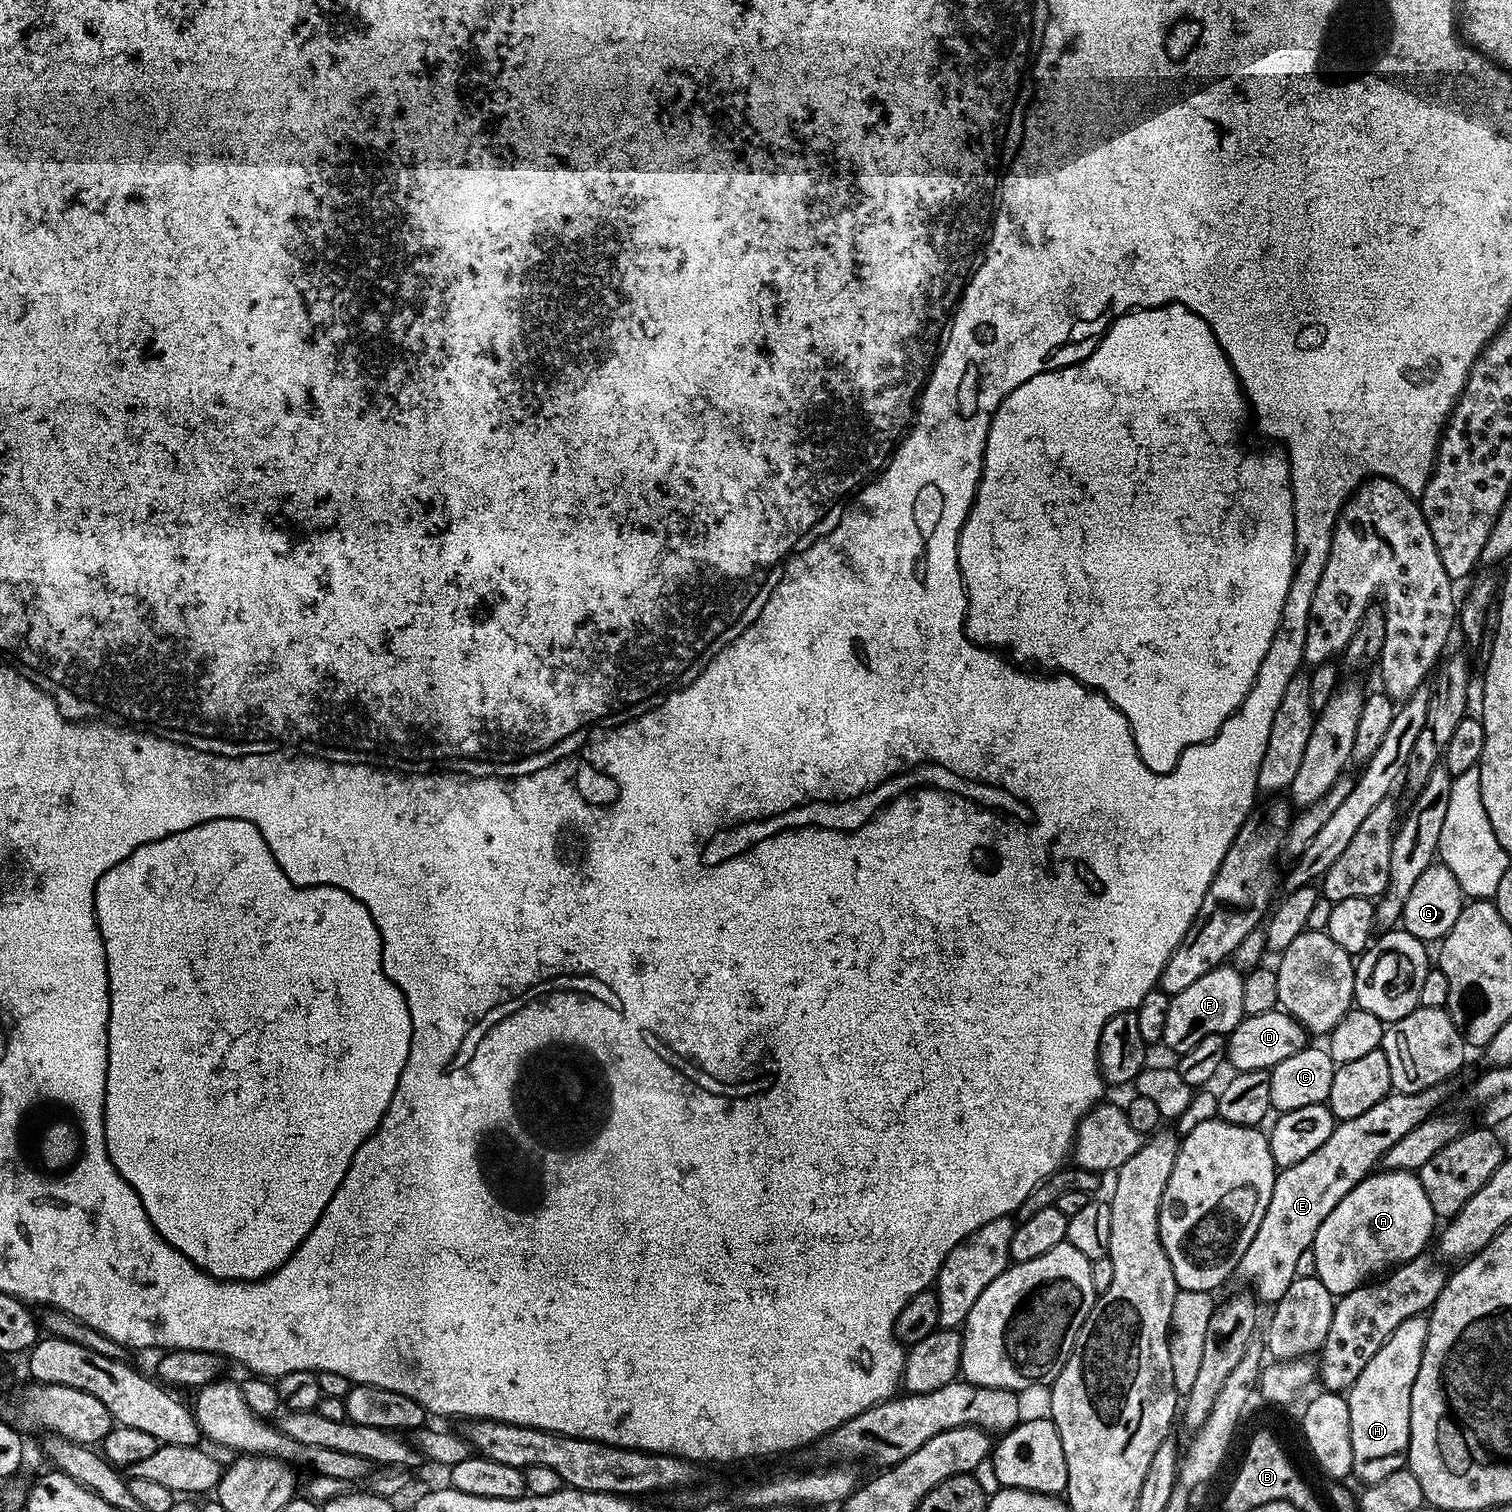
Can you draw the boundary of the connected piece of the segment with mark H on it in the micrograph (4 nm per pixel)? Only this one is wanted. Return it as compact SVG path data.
M1421 1314L1414 1318L1406 1318L1390 1338L1366 1362L1362 1374L1358 1374L1356 1381L1346 1393L1350 1406L1350 1446L1354 1450L1352 1476L1360 1479L1361 1485L1382 1482L1394 1470L1405 1467L1408 1462L1408 1443L1410 1442L1410 1394L1414 1390L1414 1378L1418 1378L1418 1366L1422 1366L1422 1354L1428 1337L1428 1316Z

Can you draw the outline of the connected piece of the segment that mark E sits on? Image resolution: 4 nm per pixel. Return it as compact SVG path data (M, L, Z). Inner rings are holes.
M1442 1083L1421 1092L1393 1090L1382 1098L1382 1102L1374 1102L1366 1114L1339 1121L1334 1134L1330 1134L1314 1154L1277 1171L1270 1206L1266 1206L1266 1214L1262 1214L1262 1222L1258 1222L1258 1234L1254 1234L1254 1242L1246 1246L1246 1254L1242 1254L1235 1270L1235 1275L1241 1276L1261 1301L1275 1302L1290 1290L1290 1282L1296 1280L1298 1258L1311 1248L1318 1226L1326 1222L1326 1214L1330 1214L1358 1182L1372 1175L1394 1142L1410 1134L1414 1126L1439 1109L1436 1107L1447 1098L1448 1087L1447 1083Z

